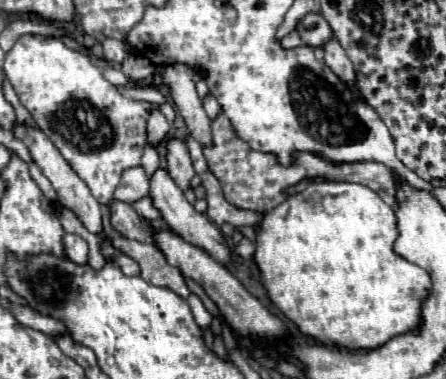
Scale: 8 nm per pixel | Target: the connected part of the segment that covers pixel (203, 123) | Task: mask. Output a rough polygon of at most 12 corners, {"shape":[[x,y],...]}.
{"shape":[[170,64],[162,82],[190,136],[212,146],[210,118],[192,82],[192,68]]}

